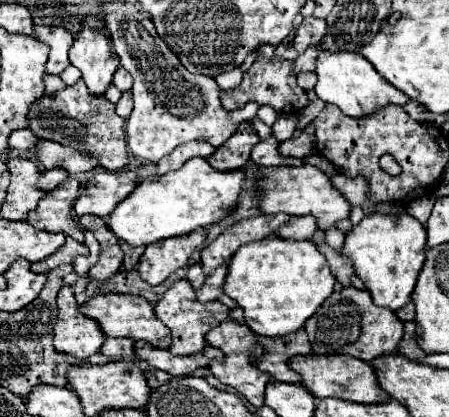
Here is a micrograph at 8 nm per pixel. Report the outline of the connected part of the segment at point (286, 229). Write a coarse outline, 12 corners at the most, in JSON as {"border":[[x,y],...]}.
{"border":[[313,215],[291,217],[277,235],[283,239],[311,239],[317,231]]}

